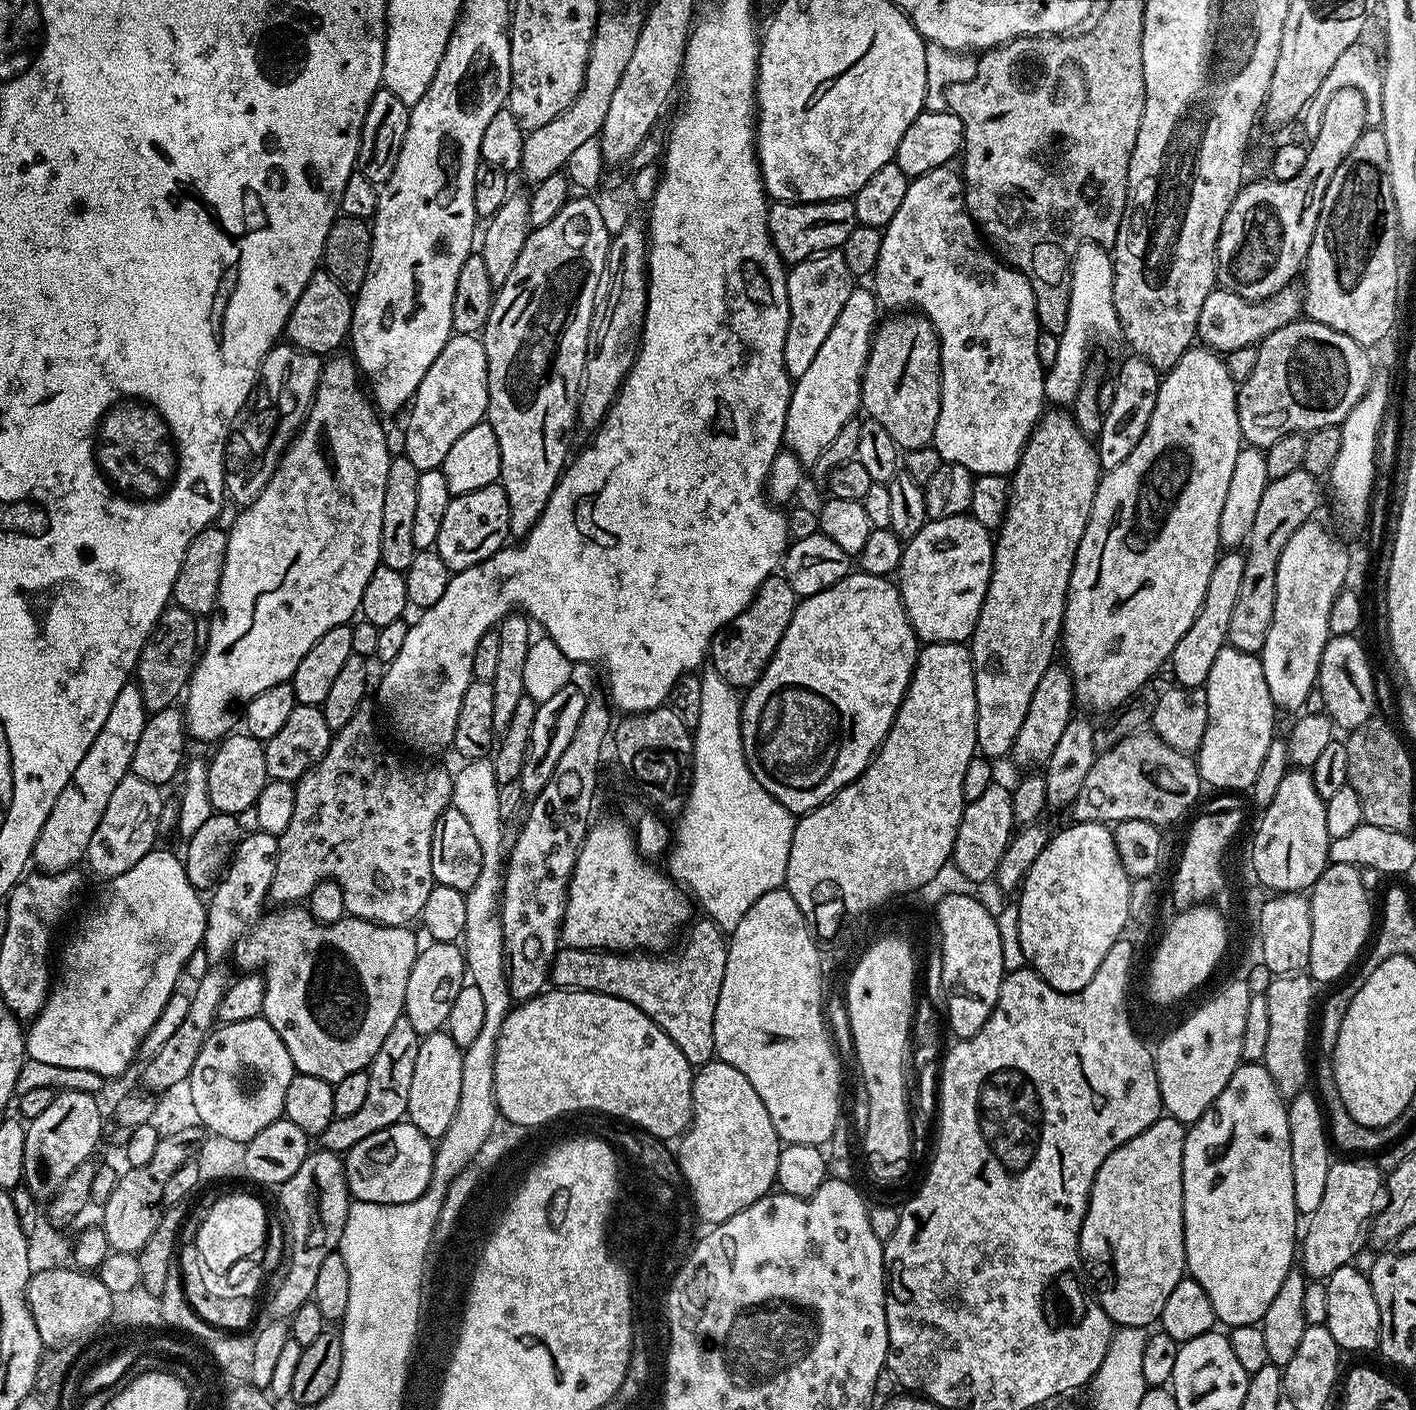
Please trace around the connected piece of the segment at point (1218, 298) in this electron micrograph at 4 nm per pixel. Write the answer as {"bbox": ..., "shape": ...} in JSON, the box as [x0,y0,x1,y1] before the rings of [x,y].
{"bbox":[1196,287,1302,354],"shape":[[[1217,287],[1208,295],[1206,302],[1202,302],[1202,314],[1198,314],[1196,334],[1203,347],[1210,348],[1213,352],[1227,354],[1259,345],[1261,340],[1274,334],[1274,330],[1301,319],[1301,316],[1302,292],[1299,287],[1283,288],[1281,292],[1275,292],[1265,300],[1247,300]]]}

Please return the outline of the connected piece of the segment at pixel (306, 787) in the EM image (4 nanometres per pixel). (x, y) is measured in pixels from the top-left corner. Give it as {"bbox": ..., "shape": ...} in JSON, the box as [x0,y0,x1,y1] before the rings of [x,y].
{"bbox":[268,710,453,928],"shape":[[[367,710],[356,712],[354,718],[350,718],[350,722],[342,726],[342,730],[334,733],[328,753],[305,776],[295,781],[294,815],[290,817],[290,826],[286,826],[286,830],[278,837],[274,878],[268,891],[269,901],[276,906],[292,906],[297,902],[307,901],[310,890],[314,890],[318,882],[333,880],[338,882],[338,886],[342,886],[342,894],[346,898],[347,915],[395,928],[411,925],[413,923],[411,920],[415,921],[426,906],[426,898],[430,898],[430,890],[434,883],[431,874],[431,843],[434,842],[435,823],[452,803],[452,778],[453,773],[447,772],[444,768],[415,768],[412,764],[403,764],[394,753],[388,752],[387,746],[380,741],[380,736],[376,733],[375,718]]]}

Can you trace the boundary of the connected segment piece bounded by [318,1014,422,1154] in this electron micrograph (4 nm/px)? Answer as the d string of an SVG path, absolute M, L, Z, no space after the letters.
M401 1014L386 1034L385 1041L370 1063L367 1073L369 1091L361 1109L355 1114L333 1117L326 1130L319 1133L319 1144L325 1151L343 1154L353 1148L370 1134L378 1133L387 1126L401 1123L408 1113L411 1079L414 1074L415 1059L418 1058L418 1046L422 1036L414 1030L408 1016Z

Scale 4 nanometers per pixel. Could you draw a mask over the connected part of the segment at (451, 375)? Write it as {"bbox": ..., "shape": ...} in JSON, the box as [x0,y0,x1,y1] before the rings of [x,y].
{"bbox":[402,334,488,473],"shape":[[[453,334],[446,342],[446,346],[442,346],[442,354],[438,354],[438,358],[430,362],[430,370],[426,370],[415,396],[410,401],[410,407],[407,409],[408,421],[404,424],[402,455],[408,458],[420,473],[440,468],[446,454],[450,454],[450,446],[454,446],[454,442],[458,442],[458,438],[462,438],[462,434],[466,434],[470,426],[481,423],[485,419],[487,410],[488,363],[484,341],[479,335]]]}

